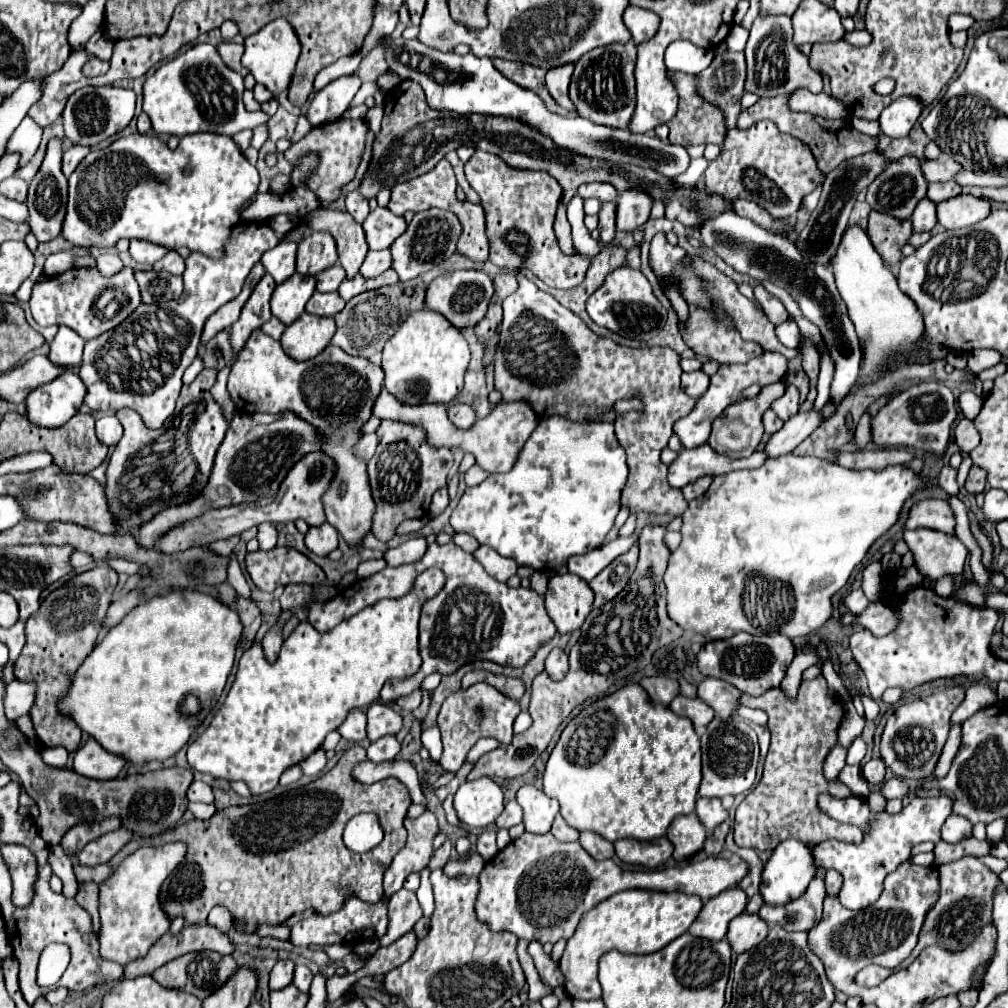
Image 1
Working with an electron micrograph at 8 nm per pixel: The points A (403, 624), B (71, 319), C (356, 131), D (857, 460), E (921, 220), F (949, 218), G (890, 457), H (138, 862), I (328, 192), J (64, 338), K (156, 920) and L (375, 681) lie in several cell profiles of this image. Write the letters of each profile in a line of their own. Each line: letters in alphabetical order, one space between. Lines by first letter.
A L
B
C I
D G
E
F
H K
J

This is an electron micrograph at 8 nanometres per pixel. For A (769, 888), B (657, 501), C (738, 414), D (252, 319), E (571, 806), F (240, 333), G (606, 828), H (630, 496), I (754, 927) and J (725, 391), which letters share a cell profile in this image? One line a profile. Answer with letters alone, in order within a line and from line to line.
A
B H
C
D F
E G
I
J

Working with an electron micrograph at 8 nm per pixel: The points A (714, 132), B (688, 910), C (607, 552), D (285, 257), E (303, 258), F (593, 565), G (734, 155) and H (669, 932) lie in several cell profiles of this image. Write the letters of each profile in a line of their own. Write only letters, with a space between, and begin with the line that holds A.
A
B H
C F
D
E
G

